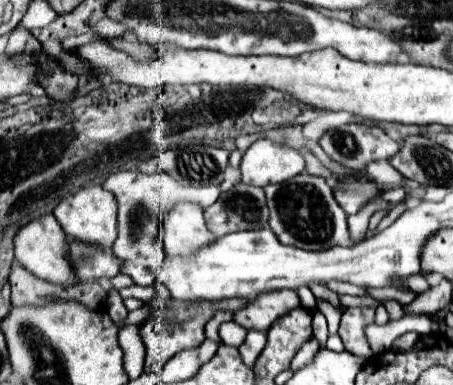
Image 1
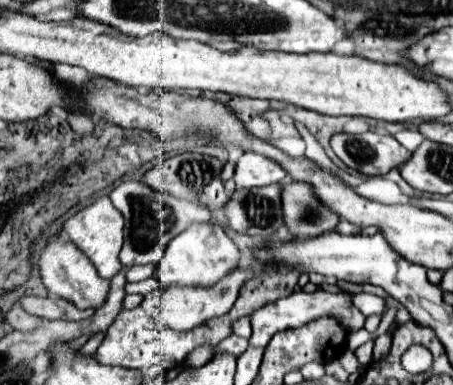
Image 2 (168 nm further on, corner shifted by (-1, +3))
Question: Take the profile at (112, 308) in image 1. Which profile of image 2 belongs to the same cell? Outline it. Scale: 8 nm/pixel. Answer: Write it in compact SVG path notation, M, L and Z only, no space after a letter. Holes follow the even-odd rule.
M98 197L94 203L86 205L78 213L74 213L70 219L66 219L62 231L68 235L68 239L74 245L78 245L84 251L84 255L94 263L94 267L102 279L112 279L122 269L122 265L118 261L118 253L122 247L122 227L124 227L122 213L118 213L118 209L114 209L114 205L108 197Z

